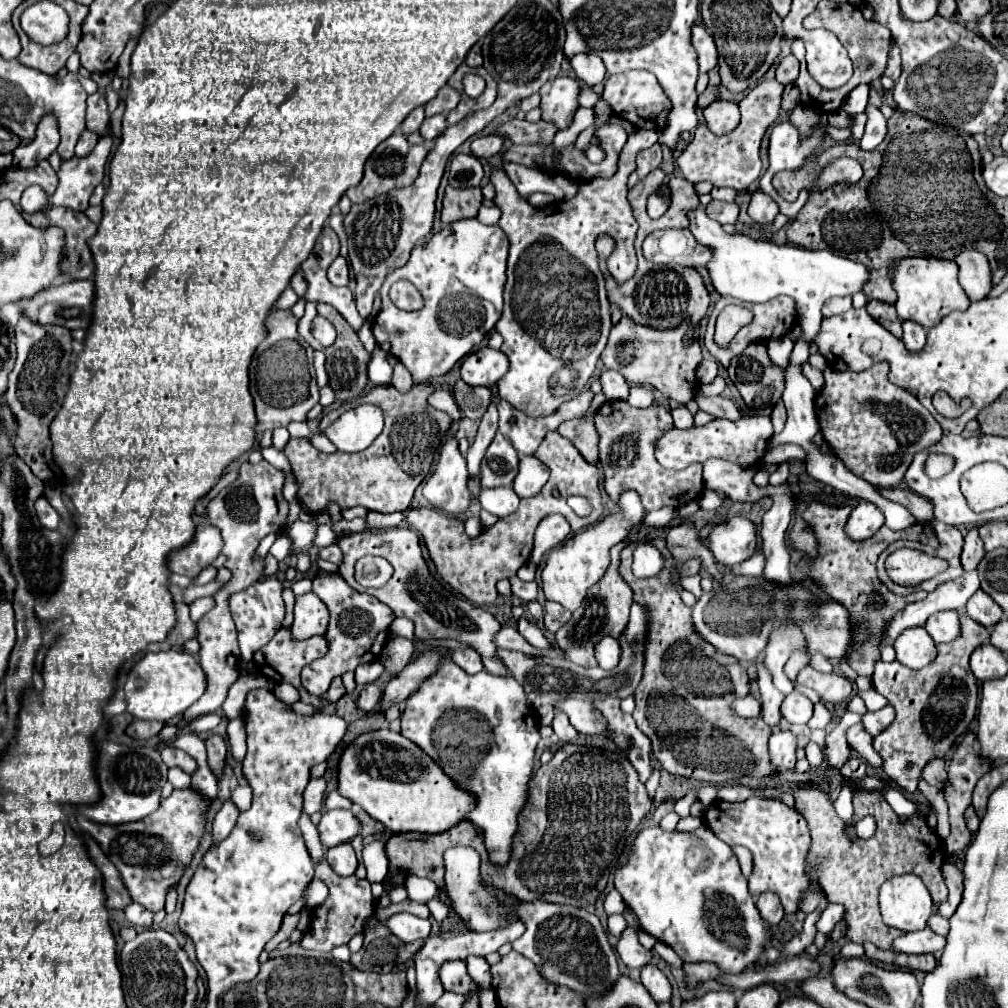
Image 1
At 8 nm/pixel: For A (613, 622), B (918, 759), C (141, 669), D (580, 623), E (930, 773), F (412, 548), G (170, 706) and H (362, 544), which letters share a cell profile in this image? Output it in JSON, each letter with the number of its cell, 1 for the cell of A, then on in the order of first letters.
{"A":1,"B":2,"C":3,"D":1,"E":4,"F":5,"G":3,"H":5}

